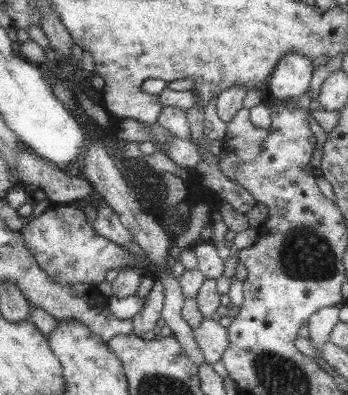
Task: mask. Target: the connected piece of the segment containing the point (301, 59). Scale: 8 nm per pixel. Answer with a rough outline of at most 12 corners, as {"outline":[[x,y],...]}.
{"outline":[[289,52],[277,60],[269,88],[275,98],[299,98],[314,65]]}

